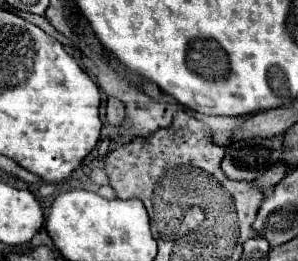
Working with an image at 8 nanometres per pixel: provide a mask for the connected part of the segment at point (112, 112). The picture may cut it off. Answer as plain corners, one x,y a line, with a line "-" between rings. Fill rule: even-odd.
109,97
105,117
107,117
107,121
109,121
109,123
119,125
119,123
125,119
125,105
123,105
123,101
119,101
117,97

